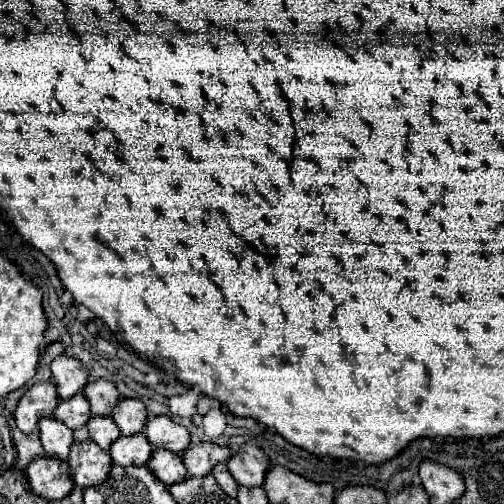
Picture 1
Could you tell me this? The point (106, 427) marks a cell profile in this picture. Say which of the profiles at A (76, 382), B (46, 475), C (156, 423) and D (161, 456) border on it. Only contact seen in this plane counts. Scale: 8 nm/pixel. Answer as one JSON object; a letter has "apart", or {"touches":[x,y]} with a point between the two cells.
{"A":"apart","B":"apart","C":"apart","D":"apart"}

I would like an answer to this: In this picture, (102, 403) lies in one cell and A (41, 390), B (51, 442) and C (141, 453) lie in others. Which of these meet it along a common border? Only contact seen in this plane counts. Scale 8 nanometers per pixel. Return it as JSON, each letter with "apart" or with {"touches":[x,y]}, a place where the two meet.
{"A":"apart","B":"apart","C":"apart"}

